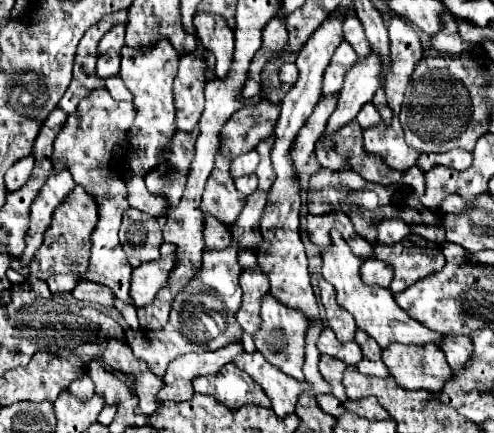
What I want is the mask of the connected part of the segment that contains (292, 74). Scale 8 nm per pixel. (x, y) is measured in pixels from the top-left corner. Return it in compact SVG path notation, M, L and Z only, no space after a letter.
M283 63L281 71L279 71L279 77L281 77L283 83L293 85L297 81L297 67L295 67L295 63Z

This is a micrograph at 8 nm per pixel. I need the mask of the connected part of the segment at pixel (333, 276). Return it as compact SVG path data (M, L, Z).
M331 229L331 245L329 249L321 251L321 259L323 259L323 267L321 267L321 275L325 281L329 281L335 287L337 293L337 303L347 309L353 317L355 317L355 325L359 329L363 329L365 333L369 333L381 347L387 347L391 343L405 343L405 345L425 345L425 343L441 343L441 333L427 329L425 325L417 323L415 319L411 319L393 299L389 289L377 287L377 285L365 285L361 281L361 259L357 255L353 255L353 251L349 249L349 245L345 243L345 239L341 237L341 233L337 229Z

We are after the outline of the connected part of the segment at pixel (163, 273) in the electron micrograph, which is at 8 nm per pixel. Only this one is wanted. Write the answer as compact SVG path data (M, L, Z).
M167 255L133 269L129 295L133 297L135 307L145 307L153 303L153 297L157 295L157 291L165 287L173 265L175 265L175 255Z

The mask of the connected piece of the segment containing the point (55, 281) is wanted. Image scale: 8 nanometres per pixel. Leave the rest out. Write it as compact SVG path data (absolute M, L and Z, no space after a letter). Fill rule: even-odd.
M59 274L51 276L46 283L53 294L68 293L77 284L77 279L69 274Z

